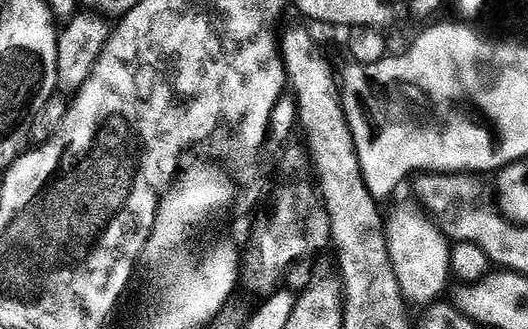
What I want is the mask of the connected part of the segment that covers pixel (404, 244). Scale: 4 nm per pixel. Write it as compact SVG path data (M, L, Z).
M417 203L402 204L385 221L387 248L390 251L391 264L399 279L403 298L411 305L433 305L443 299L442 291L446 283L451 283L450 271L451 241L440 231L437 224Z

